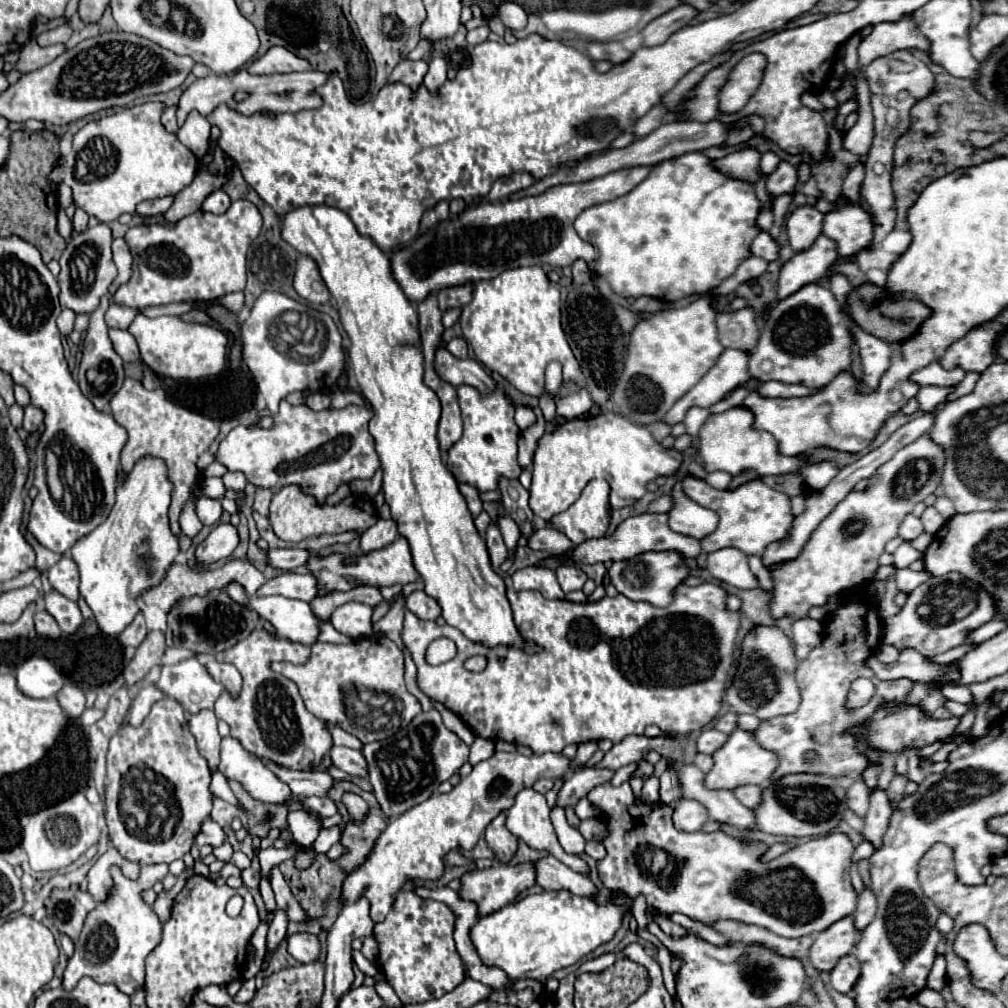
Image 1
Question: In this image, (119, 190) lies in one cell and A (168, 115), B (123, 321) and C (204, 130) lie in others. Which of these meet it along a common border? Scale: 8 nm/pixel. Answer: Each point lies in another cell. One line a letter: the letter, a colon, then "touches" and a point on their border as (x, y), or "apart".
A: touches (163, 125)
B: apart
C: touches (187, 147)

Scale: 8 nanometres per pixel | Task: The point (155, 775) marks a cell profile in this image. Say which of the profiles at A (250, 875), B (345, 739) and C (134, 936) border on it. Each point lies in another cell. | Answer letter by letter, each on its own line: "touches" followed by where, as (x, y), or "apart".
A: apart
B: apart
C: touches (154, 863)

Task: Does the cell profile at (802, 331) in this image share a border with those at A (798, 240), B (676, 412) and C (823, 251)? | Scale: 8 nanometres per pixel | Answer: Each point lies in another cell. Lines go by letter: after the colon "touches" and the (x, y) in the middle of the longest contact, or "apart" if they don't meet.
A: apart
B: touches (748, 366)
C: touches (798, 289)

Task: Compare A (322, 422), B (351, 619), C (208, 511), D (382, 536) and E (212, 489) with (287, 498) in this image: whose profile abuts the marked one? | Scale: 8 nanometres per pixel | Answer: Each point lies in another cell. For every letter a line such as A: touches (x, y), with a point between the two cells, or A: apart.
A: touches (305, 491)
B: apart
C: apart
D: touches (370, 526)
E: apart

